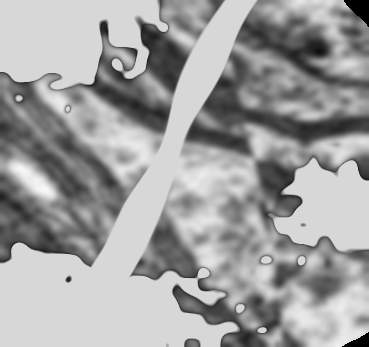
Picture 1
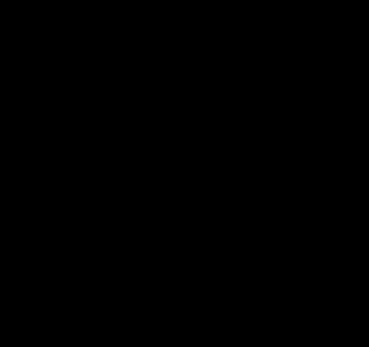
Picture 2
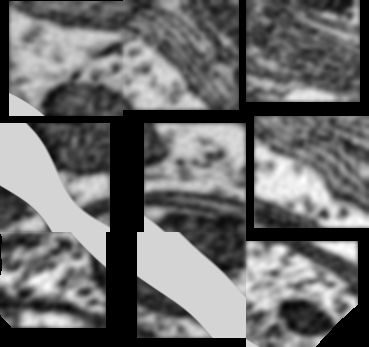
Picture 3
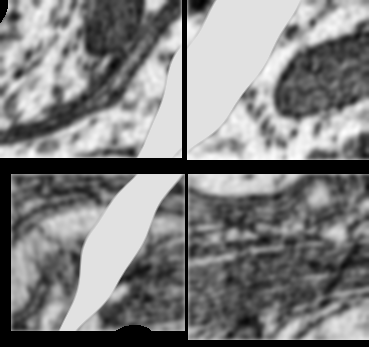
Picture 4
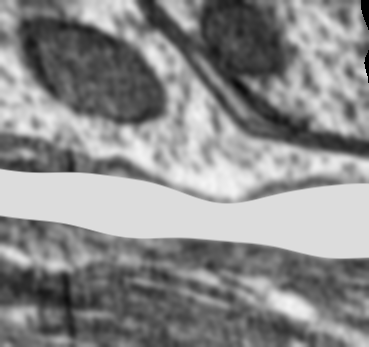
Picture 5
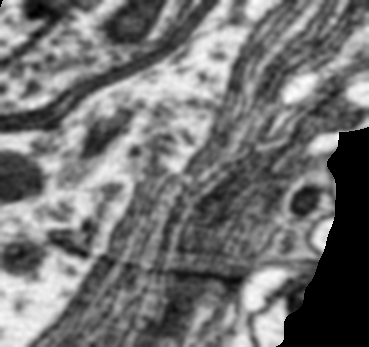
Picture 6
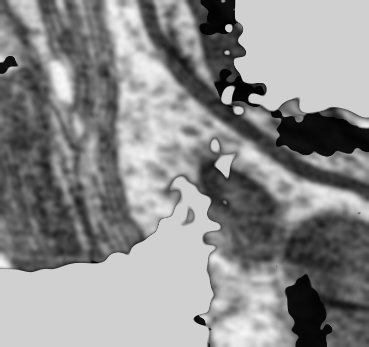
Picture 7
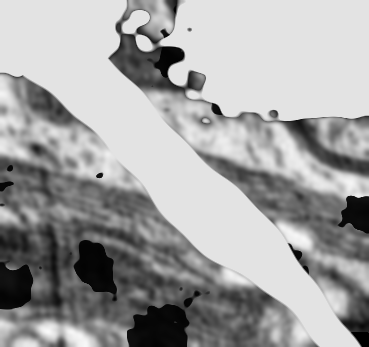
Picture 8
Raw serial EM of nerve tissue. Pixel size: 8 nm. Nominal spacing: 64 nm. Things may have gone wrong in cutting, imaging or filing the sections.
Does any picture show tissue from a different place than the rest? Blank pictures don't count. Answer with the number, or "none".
none

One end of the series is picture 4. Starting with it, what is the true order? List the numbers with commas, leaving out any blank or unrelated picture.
4, 5, 3, 8, 7, 1, 6

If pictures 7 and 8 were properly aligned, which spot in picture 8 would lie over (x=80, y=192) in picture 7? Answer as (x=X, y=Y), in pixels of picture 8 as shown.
(x=138, y=240)

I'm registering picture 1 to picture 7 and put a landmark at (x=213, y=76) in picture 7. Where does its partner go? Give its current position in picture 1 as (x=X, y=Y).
(x=216, y=120)

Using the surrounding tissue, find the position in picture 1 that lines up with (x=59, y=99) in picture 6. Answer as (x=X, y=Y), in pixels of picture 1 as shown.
(x=292, y=121)

